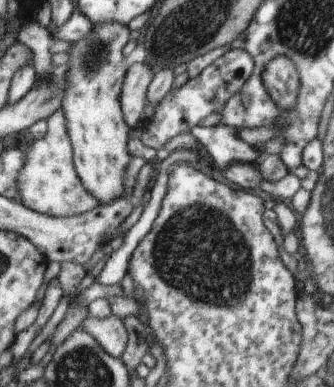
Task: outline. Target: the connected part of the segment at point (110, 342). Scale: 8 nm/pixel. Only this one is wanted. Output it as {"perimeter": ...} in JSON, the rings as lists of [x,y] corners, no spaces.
{"perimeter":[[[90,314],[82,321],[81,329],[87,332],[110,356],[120,359],[128,346],[124,320],[117,316],[100,319]]]}

